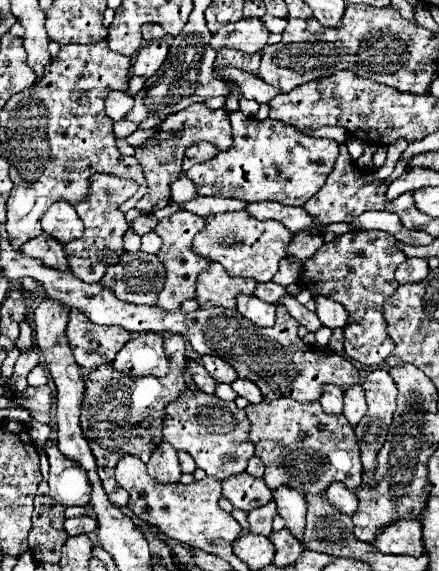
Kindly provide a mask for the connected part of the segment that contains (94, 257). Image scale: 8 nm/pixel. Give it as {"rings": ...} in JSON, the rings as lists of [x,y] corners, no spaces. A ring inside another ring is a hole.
{"rings":[[[95,172],[89,178],[89,196],[75,204],[75,210],[85,224],[85,232],[81,238],[75,238],[65,244],[65,254],[67,254],[69,266],[79,280],[99,282],[105,276],[107,268],[121,260],[121,254],[125,252],[123,236],[129,230],[129,224],[125,220],[125,214],[119,210],[119,206],[127,198],[131,198],[135,192],[137,192],[137,184],[131,180],[123,180],[123,178],[101,174],[101,172]]]}

